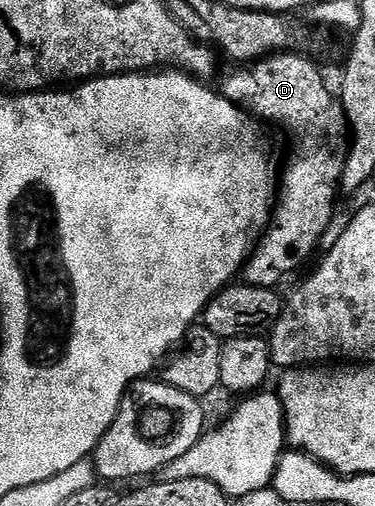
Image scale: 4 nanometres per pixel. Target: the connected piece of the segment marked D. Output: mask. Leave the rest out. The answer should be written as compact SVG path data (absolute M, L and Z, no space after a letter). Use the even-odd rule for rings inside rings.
M300 51L279 52L236 70L238 72L222 78L221 95L258 121L274 124L293 136L293 157L285 173L280 173L279 191L275 197L277 224L270 223L264 229L265 237L263 232L243 269L244 283L252 288L276 289L277 284L283 283L312 258L313 251L318 251L324 231L333 220L333 199L339 196L351 133L334 89L333 92L329 89L316 62L308 60Z

